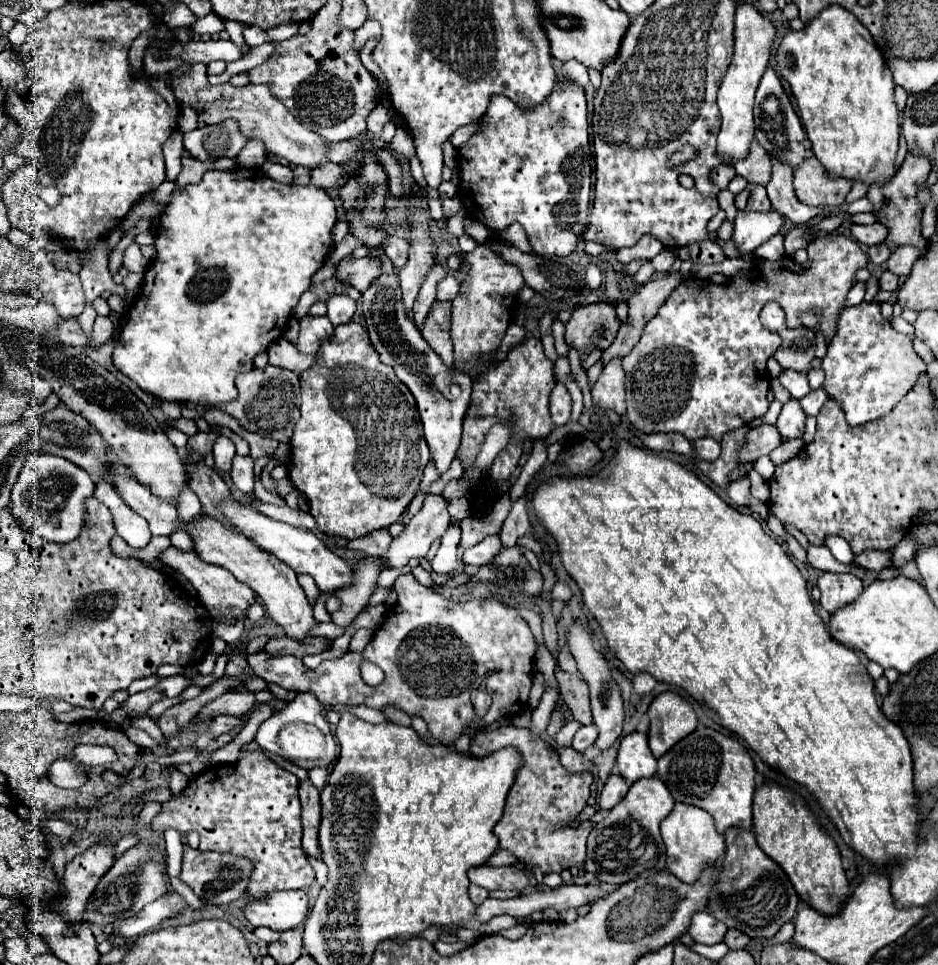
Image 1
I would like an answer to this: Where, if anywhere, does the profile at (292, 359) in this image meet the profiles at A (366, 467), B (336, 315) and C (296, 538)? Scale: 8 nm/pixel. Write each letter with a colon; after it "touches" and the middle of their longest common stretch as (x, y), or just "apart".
A: touches (310, 366)
B: apart
C: apart

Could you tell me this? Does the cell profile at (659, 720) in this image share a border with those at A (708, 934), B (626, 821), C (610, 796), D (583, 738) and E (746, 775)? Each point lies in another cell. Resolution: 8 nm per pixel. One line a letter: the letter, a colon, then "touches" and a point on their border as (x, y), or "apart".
A: apart
B: apart
C: apart
D: apart
E: touches (678, 742)

